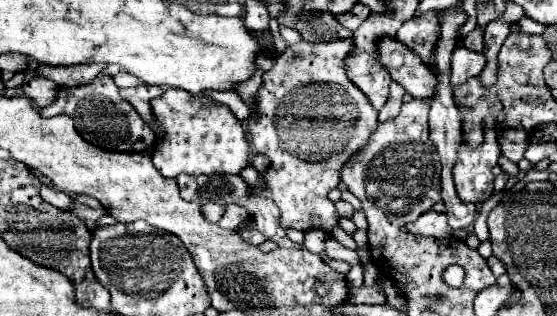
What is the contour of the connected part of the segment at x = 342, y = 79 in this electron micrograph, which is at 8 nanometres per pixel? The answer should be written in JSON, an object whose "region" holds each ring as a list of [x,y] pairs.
{"region":[[[352,40],[334,42],[300,42],[278,56],[274,68],[264,74],[264,84],[258,92],[258,116],[248,118],[248,132],[254,142],[256,152],[270,158],[270,168],[262,174],[268,190],[252,190],[260,196],[270,196],[282,212],[282,228],[312,230],[320,228],[326,234],[338,224],[338,214],[334,202],[328,200],[328,192],[340,184],[340,166],[344,160],[358,152],[368,142],[368,136],[376,130],[378,112],[372,108],[370,100],[344,76],[344,56],[352,50]]]}

